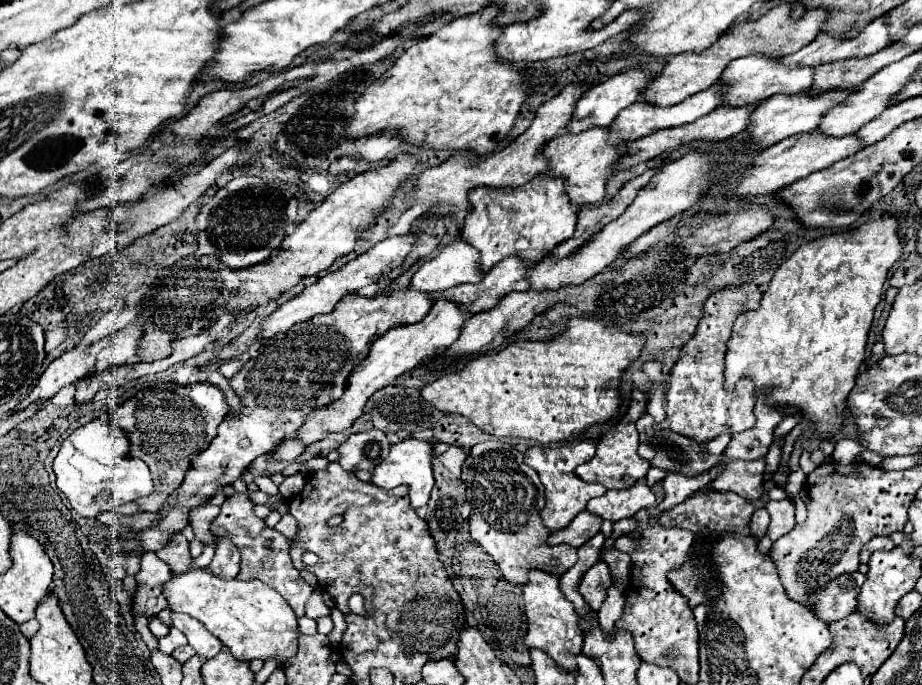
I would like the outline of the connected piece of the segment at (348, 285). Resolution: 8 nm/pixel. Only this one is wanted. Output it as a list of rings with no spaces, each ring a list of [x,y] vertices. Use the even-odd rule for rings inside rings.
[[[407,233],[407,235],[401,235],[401,237],[389,237],[389,239],[383,239],[379,241],[375,247],[371,247],[369,251],[361,253],[359,257],[355,257],[353,261],[345,263],[339,271],[335,273],[325,273],[323,277],[319,277],[313,285],[305,287],[299,295],[295,295],[293,299],[289,299],[287,303],[283,303],[279,309],[275,309],[269,319],[263,321],[261,329],[259,329],[259,339],[273,339],[275,335],[279,333],[285,333],[291,329],[291,325],[295,323],[303,323],[319,313],[329,313],[333,311],[335,303],[347,295],[347,293],[355,293],[357,289],[365,287],[365,285],[371,285],[371,283],[377,283],[381,277],[389,275],[389,271],[393,271],[397,265],[403,263],[405,255],[411,251],[413,243],[415,243],[417,235],[413,233]]]

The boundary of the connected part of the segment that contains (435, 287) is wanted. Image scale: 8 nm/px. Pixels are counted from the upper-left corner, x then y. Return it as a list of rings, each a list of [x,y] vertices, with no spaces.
[[[459,235],[445,245],[439,255],[419,267],[411,279],[411,289],[433,293],[445,291],[461,283],[479,283],[483,273],[479,269],[479,251],[475,251]]]

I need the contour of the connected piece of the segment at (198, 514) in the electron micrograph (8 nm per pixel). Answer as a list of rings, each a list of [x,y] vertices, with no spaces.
[[[203,505],[203,507],[197,507],[197,509],[193,509],[193,513],[191,513],[191,527],[193,527],[193,533],[195,533],[195,539],[199,541],[199,543],[211,543],[211,545],[215,545],[215,539],[211,537],[211,533],[209,533],[209,525],[211,525],[211,521],[215,519],[219,515],[219,507],[217,505]]]

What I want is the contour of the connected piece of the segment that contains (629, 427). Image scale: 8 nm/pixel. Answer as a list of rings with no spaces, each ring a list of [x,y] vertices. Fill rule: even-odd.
[[[633,391],[633,399],[629,405],[627,415],[611,429],[607,431],[601,441],[597,443],[597,453],[589,463],[583,463],[575,469],[575,475],[587,483],[601,483],[607,489],[627,489],[639,479],[645,479],[649,471],[649,463],[637,455],[639,447],[639,435],[635,429],[635,421],[645,413],[647,407],[647,397],[641,391]]]

